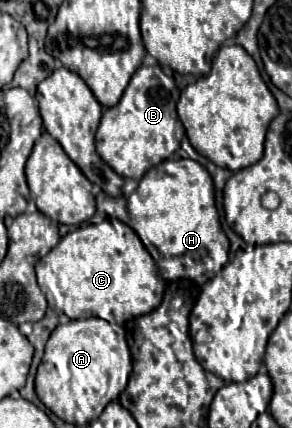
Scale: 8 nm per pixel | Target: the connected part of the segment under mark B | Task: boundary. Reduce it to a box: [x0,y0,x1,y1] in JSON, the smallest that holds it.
[96,66,180,180]

